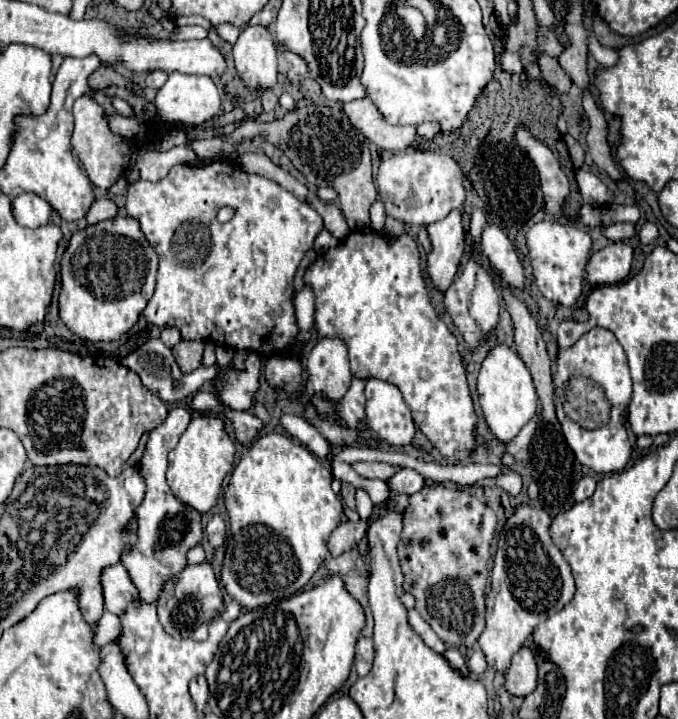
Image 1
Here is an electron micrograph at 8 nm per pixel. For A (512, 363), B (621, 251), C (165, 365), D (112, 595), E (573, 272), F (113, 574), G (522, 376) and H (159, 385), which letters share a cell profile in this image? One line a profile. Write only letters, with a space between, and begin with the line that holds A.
A G
B
C H
D F
E

